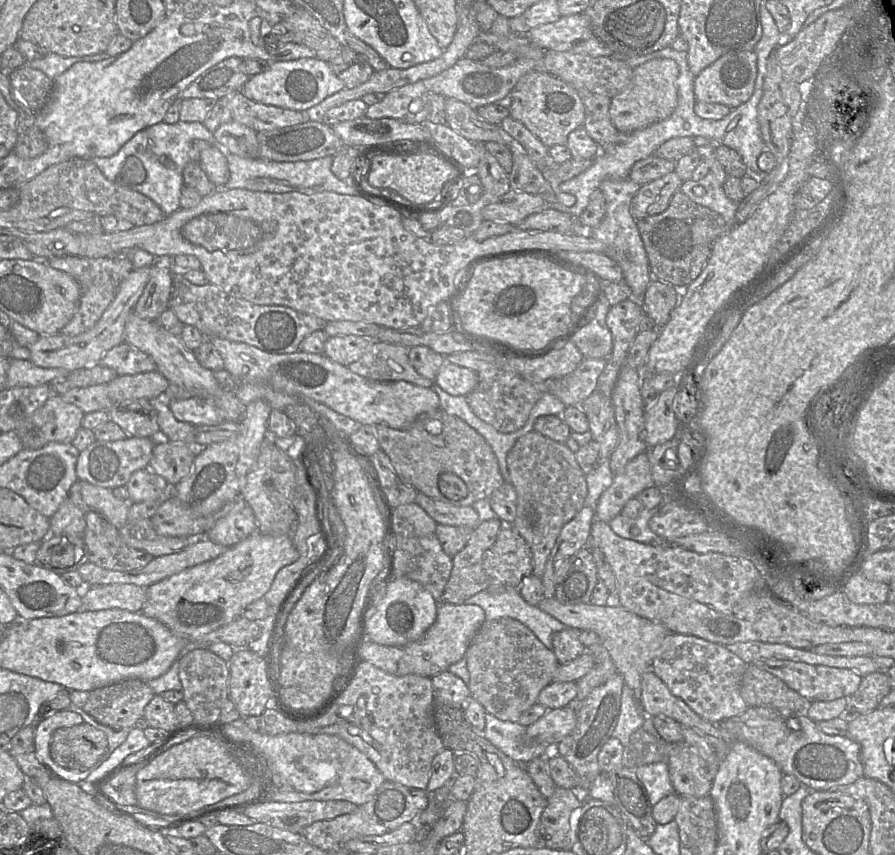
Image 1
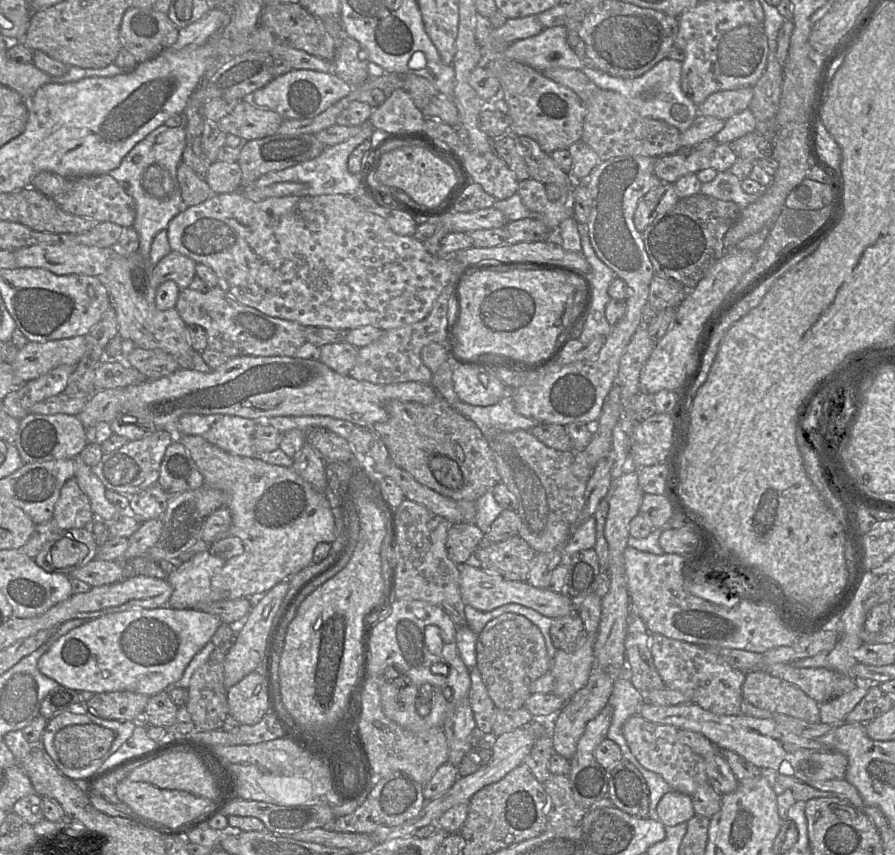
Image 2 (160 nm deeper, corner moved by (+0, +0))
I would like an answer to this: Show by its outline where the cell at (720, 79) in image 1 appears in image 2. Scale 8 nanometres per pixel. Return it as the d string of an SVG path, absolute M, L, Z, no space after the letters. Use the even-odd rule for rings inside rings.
M753 86L735 90L721 90L710 94L698 107L698 114L727 120L748 108L753 97Z

